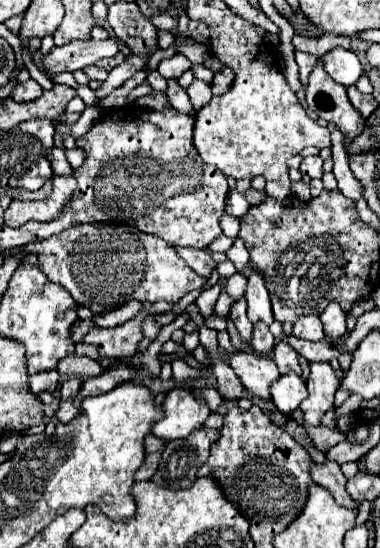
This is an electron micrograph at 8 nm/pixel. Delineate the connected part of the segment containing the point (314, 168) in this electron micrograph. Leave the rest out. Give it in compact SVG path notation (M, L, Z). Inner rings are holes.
M317 155L317 157L307 157L307 159L303 159L303 163L301 163L299 169L301 169L303 177L315 179L315 177L323 177L321 167L323 167L323 159Z

